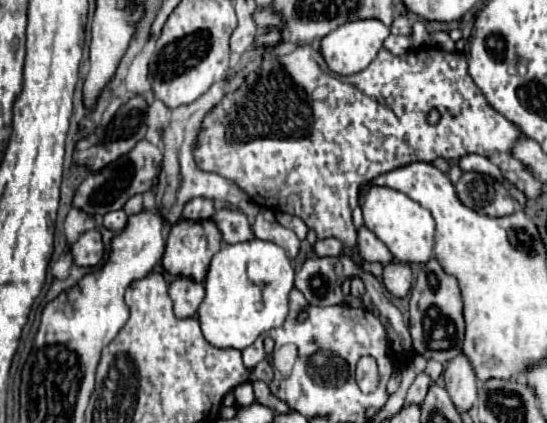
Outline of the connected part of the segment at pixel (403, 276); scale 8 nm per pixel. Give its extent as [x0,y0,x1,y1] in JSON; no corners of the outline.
[383,262,413,296]

